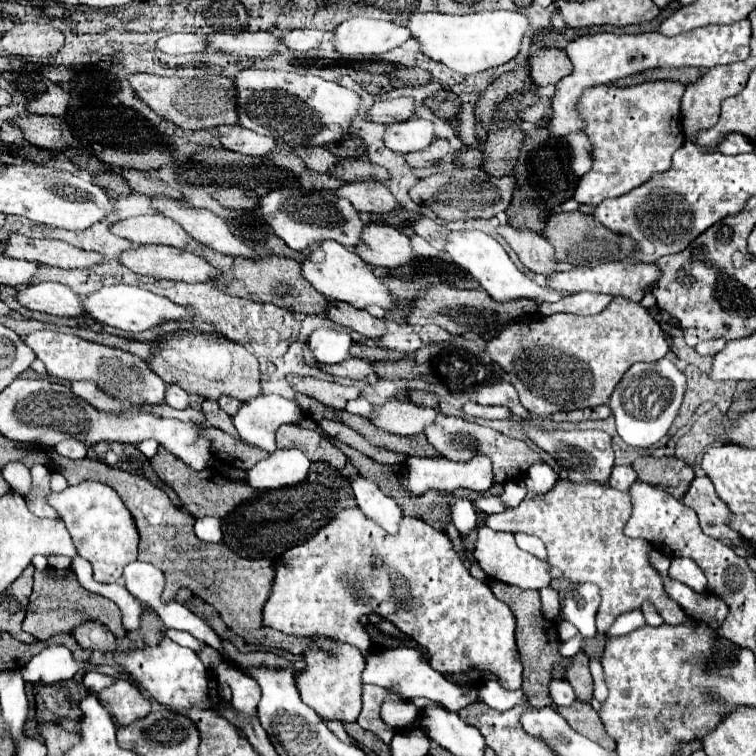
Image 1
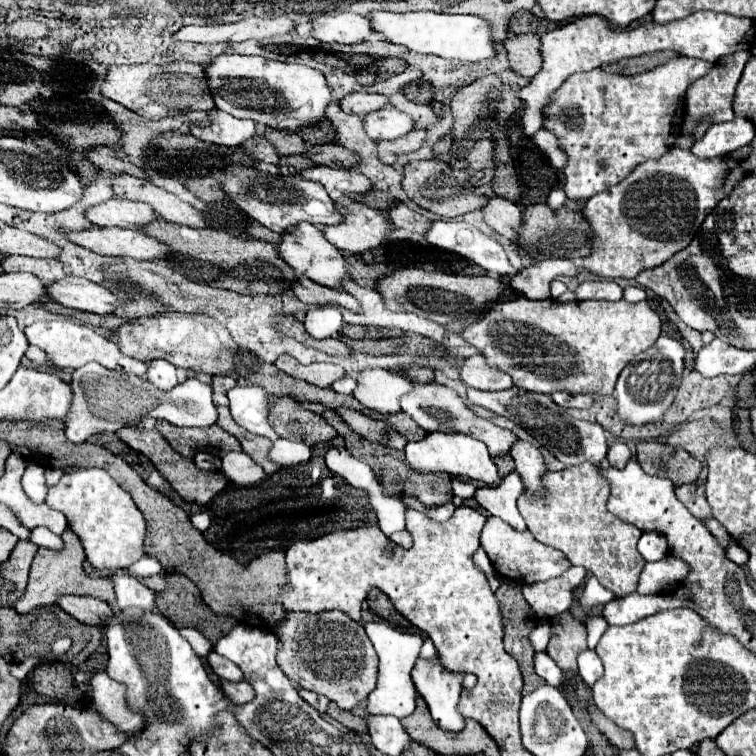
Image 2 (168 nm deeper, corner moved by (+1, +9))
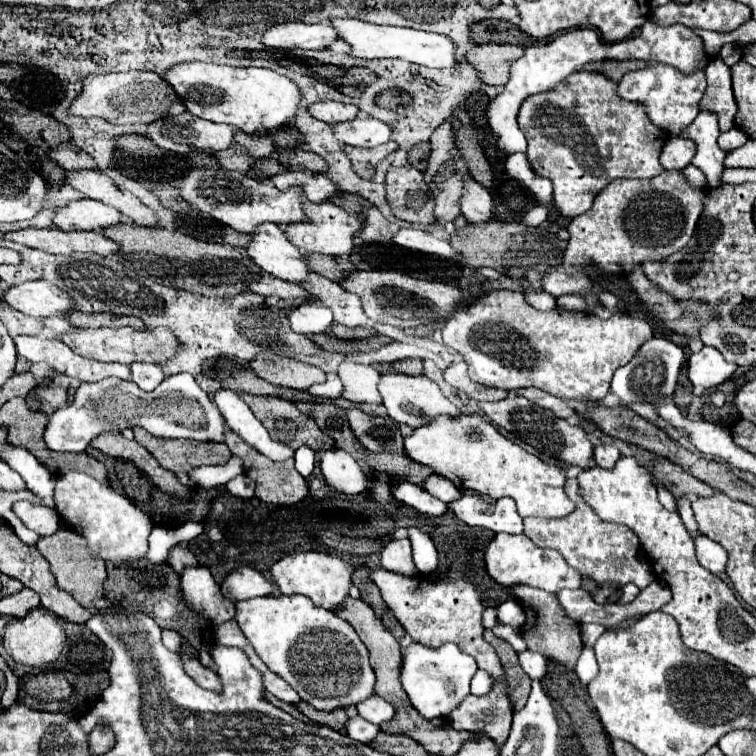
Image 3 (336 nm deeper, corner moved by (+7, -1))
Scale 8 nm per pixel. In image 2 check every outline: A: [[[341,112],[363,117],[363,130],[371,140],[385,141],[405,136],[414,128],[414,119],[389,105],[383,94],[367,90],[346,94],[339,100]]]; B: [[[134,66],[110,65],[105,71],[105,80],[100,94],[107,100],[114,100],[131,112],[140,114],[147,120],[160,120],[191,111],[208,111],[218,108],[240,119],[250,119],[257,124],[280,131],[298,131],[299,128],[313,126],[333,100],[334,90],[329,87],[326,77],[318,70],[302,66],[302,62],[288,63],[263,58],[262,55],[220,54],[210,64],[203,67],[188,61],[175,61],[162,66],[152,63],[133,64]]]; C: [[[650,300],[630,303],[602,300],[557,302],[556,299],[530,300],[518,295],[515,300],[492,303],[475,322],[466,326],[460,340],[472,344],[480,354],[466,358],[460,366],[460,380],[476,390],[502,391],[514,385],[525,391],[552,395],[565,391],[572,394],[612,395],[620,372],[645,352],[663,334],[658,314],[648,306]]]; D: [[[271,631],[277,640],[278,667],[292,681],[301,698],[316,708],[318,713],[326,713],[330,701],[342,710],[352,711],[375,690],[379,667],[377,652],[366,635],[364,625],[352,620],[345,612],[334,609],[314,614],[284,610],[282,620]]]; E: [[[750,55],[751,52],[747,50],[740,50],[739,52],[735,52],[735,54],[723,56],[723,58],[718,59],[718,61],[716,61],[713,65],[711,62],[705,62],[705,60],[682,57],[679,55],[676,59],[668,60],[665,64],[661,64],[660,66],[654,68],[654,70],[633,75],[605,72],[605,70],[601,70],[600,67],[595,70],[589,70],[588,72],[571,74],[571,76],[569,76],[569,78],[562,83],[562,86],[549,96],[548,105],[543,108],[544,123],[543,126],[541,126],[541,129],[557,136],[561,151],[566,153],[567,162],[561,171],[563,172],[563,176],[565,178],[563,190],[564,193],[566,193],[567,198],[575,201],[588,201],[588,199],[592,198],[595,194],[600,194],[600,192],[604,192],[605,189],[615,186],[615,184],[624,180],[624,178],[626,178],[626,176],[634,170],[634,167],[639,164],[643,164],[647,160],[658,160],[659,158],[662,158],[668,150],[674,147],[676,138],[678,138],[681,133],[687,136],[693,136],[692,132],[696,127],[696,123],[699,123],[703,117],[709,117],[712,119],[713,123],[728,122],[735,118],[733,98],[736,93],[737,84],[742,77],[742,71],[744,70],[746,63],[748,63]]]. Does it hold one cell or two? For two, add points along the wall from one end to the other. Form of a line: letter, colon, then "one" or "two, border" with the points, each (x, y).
A: two, border (389, 105), (369, 111), (362, 116)
B: two, border (205, 67), (205, 80), (215, 107)
C: two, border (480, 353), (488, 366), (499, 368), (515, 384)
D: two, border (293, 683), (325, 695), (331, 700)
E: two, border (713, 65), (685, 91), (684, 114), (680, 125), (681, 132)

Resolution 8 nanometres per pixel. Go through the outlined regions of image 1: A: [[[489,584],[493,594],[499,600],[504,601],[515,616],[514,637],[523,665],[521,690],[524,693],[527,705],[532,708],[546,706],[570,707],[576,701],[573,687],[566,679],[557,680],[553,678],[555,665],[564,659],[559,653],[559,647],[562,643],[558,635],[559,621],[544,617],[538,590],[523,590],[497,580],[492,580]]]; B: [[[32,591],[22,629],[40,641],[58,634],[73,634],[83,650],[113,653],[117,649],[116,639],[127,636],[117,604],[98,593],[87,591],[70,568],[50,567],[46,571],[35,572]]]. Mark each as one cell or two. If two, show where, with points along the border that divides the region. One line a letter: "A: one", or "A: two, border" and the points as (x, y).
A: two, border (553, 678), (548, 683), (548, 692), (554, 705)
B: two, border (72, 633), (72, 630), (78, 624), (88, 620), (95, 620), (100, 622), (116, 638)

